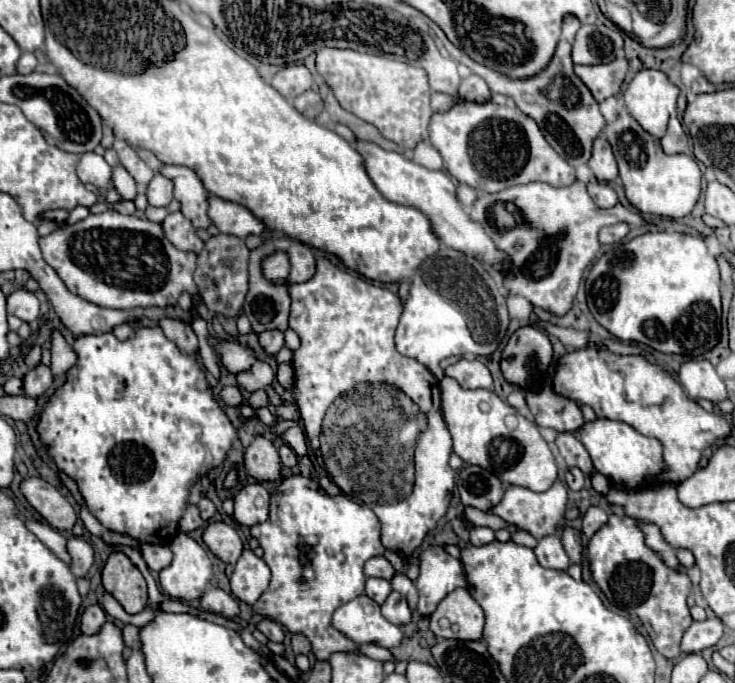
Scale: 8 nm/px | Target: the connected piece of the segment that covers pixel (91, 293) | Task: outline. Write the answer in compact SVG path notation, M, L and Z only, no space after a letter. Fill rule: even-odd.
M111 209L89 215L75 225L55 229L51 235L41 237L39 247L47 265L55 269L67 289L99 307L173 307L181 293L197 293L197 285L193 283L197 255L179 251L165 237L159 223L151 223L137 215L123 215Z

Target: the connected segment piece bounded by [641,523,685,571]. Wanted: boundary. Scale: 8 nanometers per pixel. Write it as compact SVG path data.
M641 523L641 527L643 527L643 533L645 533L645 541L647 541L647 545L649 545L653 551L657 551L657 553L665 559L665 563L667 563L669 567L679 569L679 571L685 571L685 567L683 567L683 565L677 561L677 557L675 557L677 551L663 539L661 531L657 529L657 525Z

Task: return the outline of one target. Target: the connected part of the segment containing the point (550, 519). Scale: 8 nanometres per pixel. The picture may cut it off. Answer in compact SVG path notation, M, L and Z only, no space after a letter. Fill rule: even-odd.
M555 481L551 485L551 489L547 489L543 493L535 493L535 491L525 489L525 487L513 487L513 485L509 485L505 489L505 495L503 495L501 503L495 505L491 509L491 513L503 517L505 521L517 525L523 531L529 531L535 539L541 539L541 537L553 535L557 531L557 525L563 519L565 507L567 507L567 489L565 489L565 485L561 481Z

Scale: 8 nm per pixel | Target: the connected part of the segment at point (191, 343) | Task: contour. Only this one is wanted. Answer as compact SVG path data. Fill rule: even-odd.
M161 319L159 327L163 329L165 337L169 337L181 349L181 353L187 353L187 355L199 353L197 335L193 333L193 329L189 325L181 323L179 319Z

